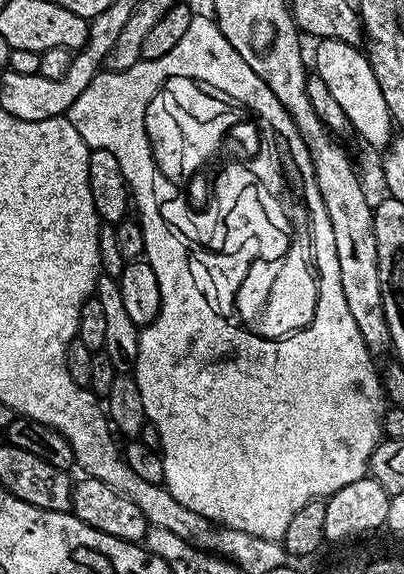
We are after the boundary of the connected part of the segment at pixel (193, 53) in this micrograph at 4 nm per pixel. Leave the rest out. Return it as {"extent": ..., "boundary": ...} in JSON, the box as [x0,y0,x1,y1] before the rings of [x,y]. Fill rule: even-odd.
{"extent":[66,33,386,540],"boundary":[[[189,33],[186,37],[182,37],[182,41],[178,41],[178,45],[174,45],[174,49],[170,49],[170,53],[166,57],[141,59],[140,62],[135,63],[133,67],[125,71],[101,70],[90,81],[90,85],[86,85],[86,89],[82,89],[82,94],[78,96],[78,101],[74,101],[74,105],[68,110],[66,118],[71,123],[75,119],[140,119],[140,129],[134,133],[136,139],[126,149],[122,149],[118,153],[118,165],[122,165],[122,173],[128,182],[128,189],[131,198],[134,200],[135,210],[136,207],[140,210],[138,222],[144,233],[143,258],[150,265],[150,269],[154,269],[154,277],[158,277],[158,289],[162,293],[162,309],[159,317],[140,332],[134,378],[138,389],[142,393],[142,405],[148,414],[147,422],[154,424],[160,434],[160,451],[164,460],[163,486],[168,488],[168,492],[172,494],[174,501],[182,501],[182,505],[186,505],[186,509],[194,509],[194,513],[202,513],[202,517],[206,517],[210,521],[220,523],[230,529],[242,529],[246,533],[254,533],[254,537],[283,540],[286,525],[290,525],[294,513],[298,513],[298,509],[302,509],[302,505],[306,505],[311,499],[330,496],[338,489],[342,489],[342,485],[350,485],[350,481],[358,481],[369,474],[368,462],[382,438],[382,425],[386,410],[384,384],[381,372],[378,367],[372,364],[375,363],[374,356],[366,349],[366,341],[362,341],[362,333],[358,333],[358,325],[354,322],[350,308],[346,305],[346,293],[342,293],[342,277],[338,277],[338,253],[318,255],[320,261],[332,261],[332,263],[320,263],[320,267],[322,267],[320,283],[322,285],[312,285],[308,273],[298,273],[298,243],[296,243],[296,249],[292,249],[290,259],[288,259],[288,267],[286,267],[286,253],[290,251],[290,249],[286,249],[286,247],[290,247],[290,245],[286,245],[286,243],[290,243],[290,233],[288,233],[290,231],[288,229],[290,219],[292,219],[292,225],[294,225],[292,231],[300,229],[298,233],[304,233],[302,239],[310,241],[310,237],[312,237],[312,243],[314,241],[330,241],[330,243],[324,243],[324,245],[334,245],[334,232],[330,230],[330,217],[326,217],[326,205],[322,205],[322,193],[318,193],[318,181],[314,179],[314,165],[310,161],[310,153],[305,148],[290,113],[286,113],[286,109],[282,109],[278,97],[274,97],[274,93],[270,93],[270,85],[266,85],[266,81],[262,81],[262,77],[258,77],[258,73],[254,73],[254,69],[250,69],[250,65],[246,65],[246,61],[242,61],[242,57],[238,57],[234,45],[230,45],[230,41],[226,41],[226,37],[222,37],[219,33],[212,33],[212,35],[196,34]]]}

